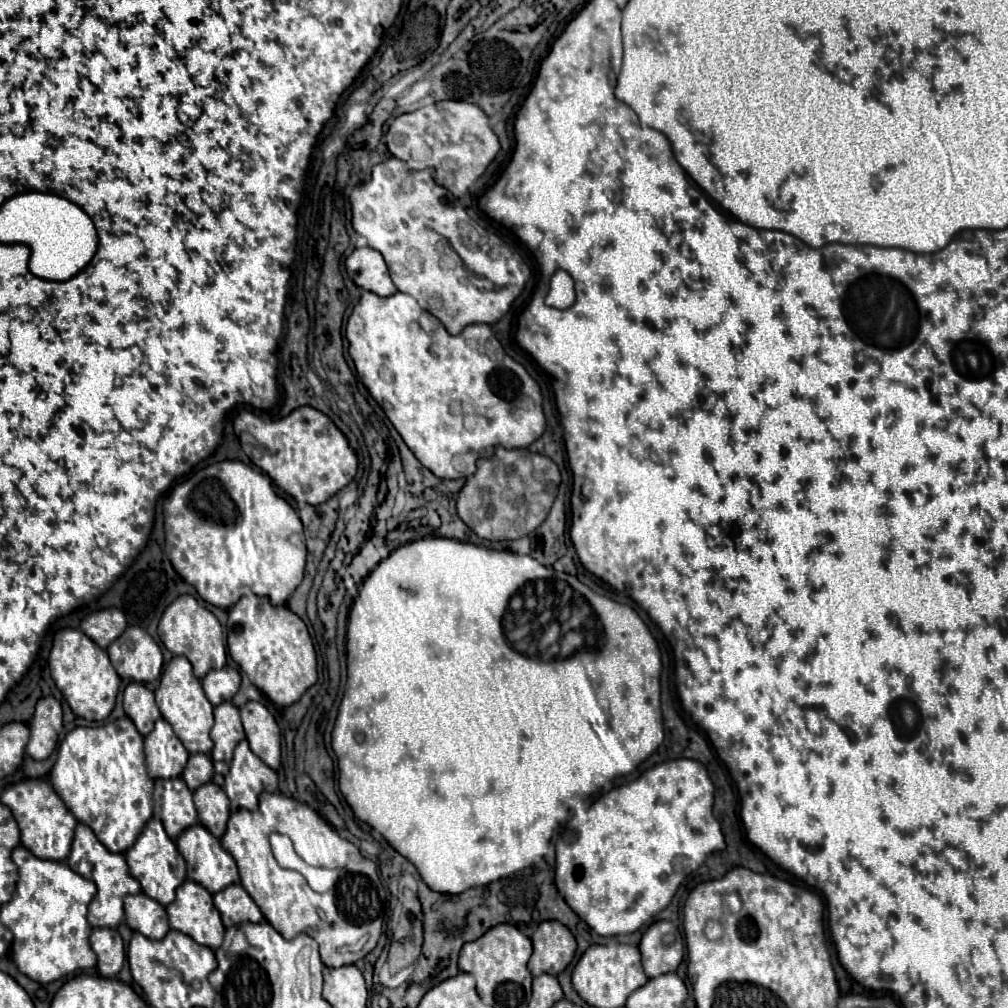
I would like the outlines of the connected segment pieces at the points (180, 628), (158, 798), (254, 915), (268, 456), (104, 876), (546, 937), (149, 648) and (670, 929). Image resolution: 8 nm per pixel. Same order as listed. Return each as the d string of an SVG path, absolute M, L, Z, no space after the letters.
M189 594L175 598L167 606L167 612L163 612L161 622L159 622L159 638L169 652L173 652L177 656L185 656L191 662L193 674L199 680L209 670L225 666L227 650L225 650L225 640L223 640L223 628L221 628L219 620Z
M183 778L157 779L153 790L153 816L161 818L165 832L177 840L177 836L197 822L197 810L193 806L193 794Z
M231 884L223 892L217 892L213 898L215 898L215 906L221 914L225 928L263 920L261 910L251 900L251 896L243 890L241 884Z
M301 406L287 418L272 421L265 421L253 412L241 410L235 418L235 434L247 434L255 440L241 442L241 448L251 458L251 462L261 468L275 482L275 486L295 502L307 502L311 506L323 504L343 486L347 486L357 472L357 458L349 448L347 438L323 412L311 406Z
M77 824L75 840L73 840L73 848L67 858L67 864L79 876L91 880L97 886L95 900L89 904L89 916L87 916L89 924L93 928L117 928L123 920L123 898L129 894L141 892L139 882L133 876L129 876L129 868L123 854L107 852L107 848L103 848L103 844L95 840L95 834L91 832L91 828L87 828L85 824Z
M549 920L539 924L533 934L533 956L529 960L529 972L533 976L561 974L575 958L577 942L573 934L561 922Z
M129 626L127 632L107 648L107 654L117 674L131 682L153 682L161 674L161 650L143 628Z
M655 922L647 928L639 944L641 966L649 978L675 972L683 960L683 938L671 922Z

